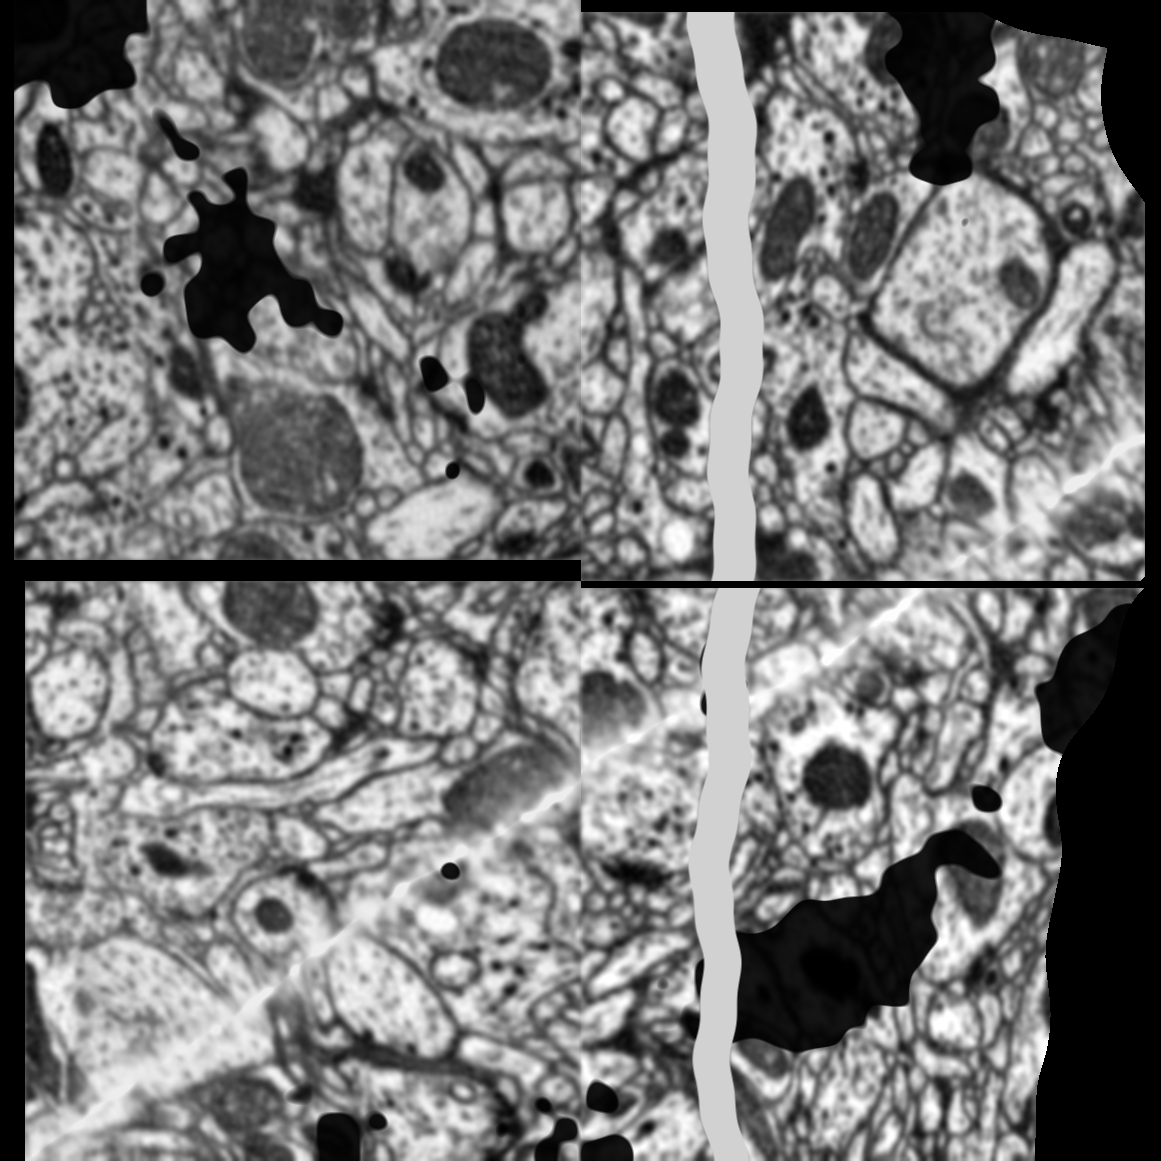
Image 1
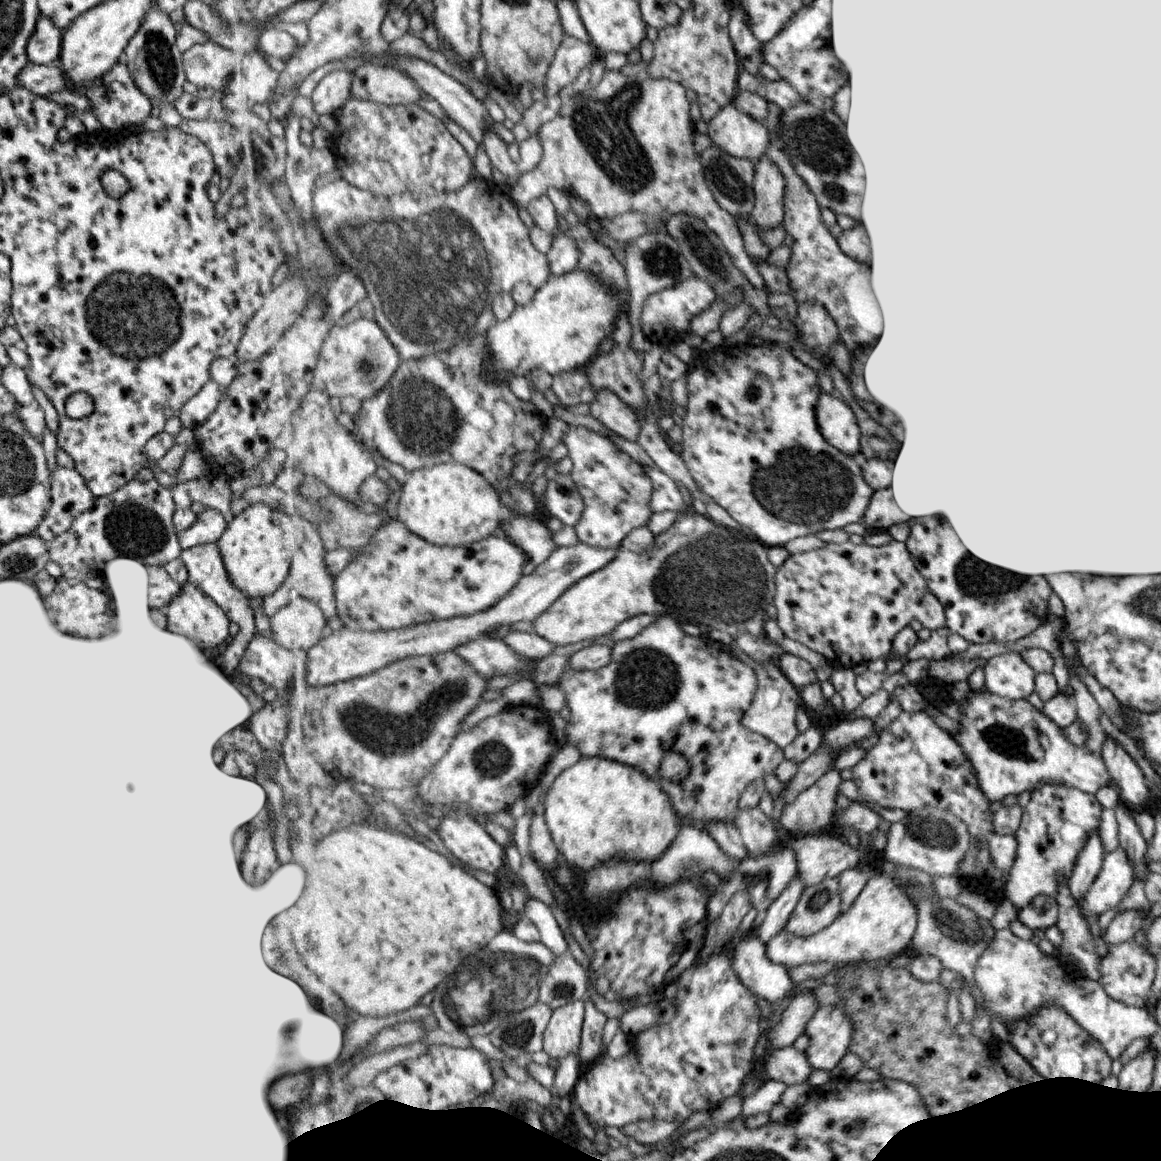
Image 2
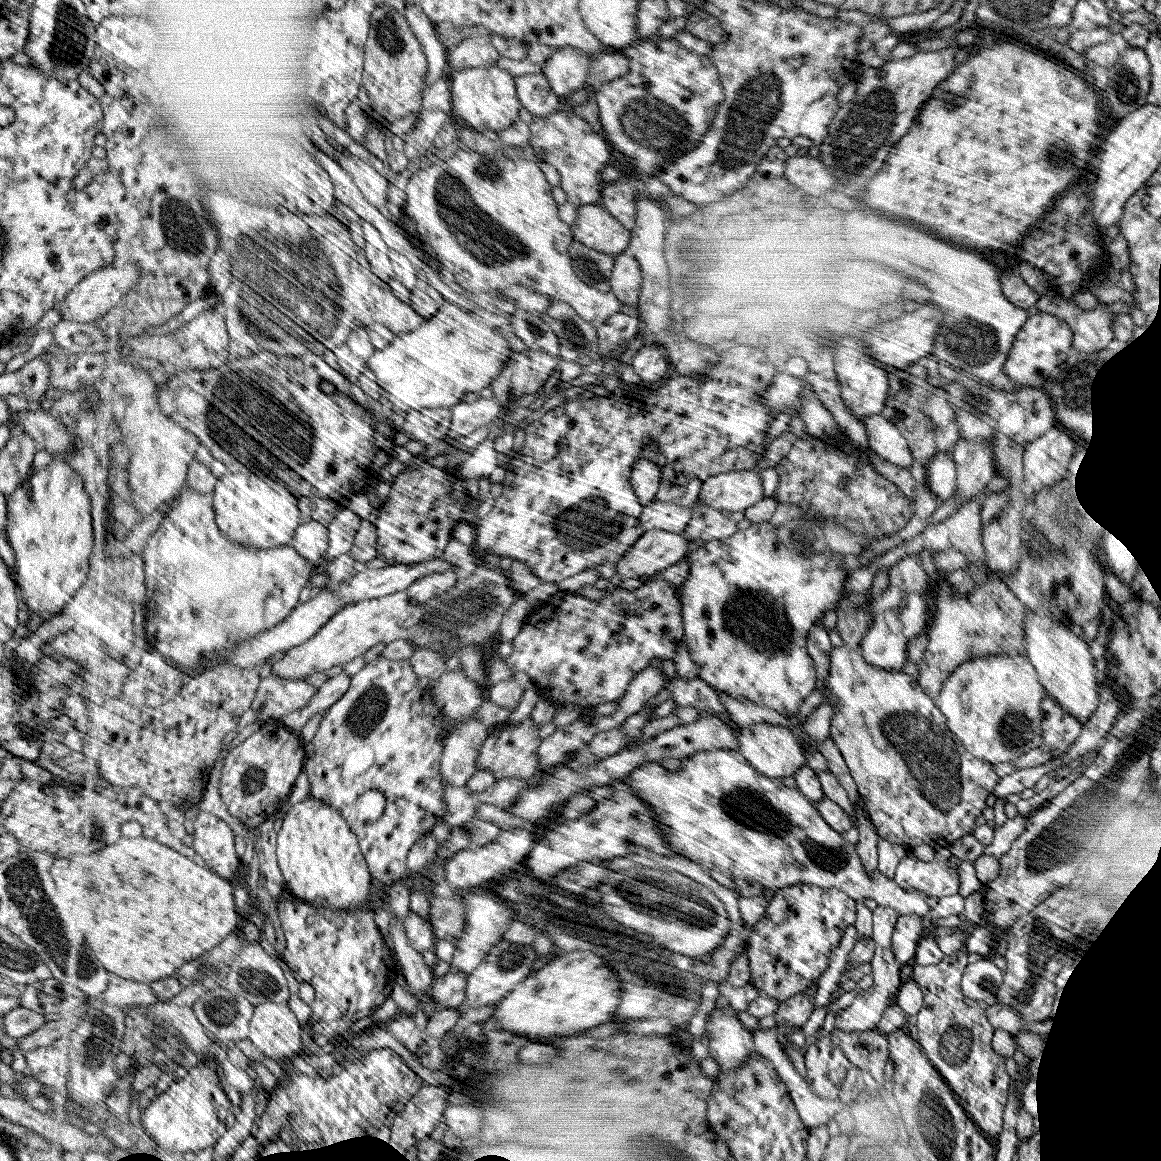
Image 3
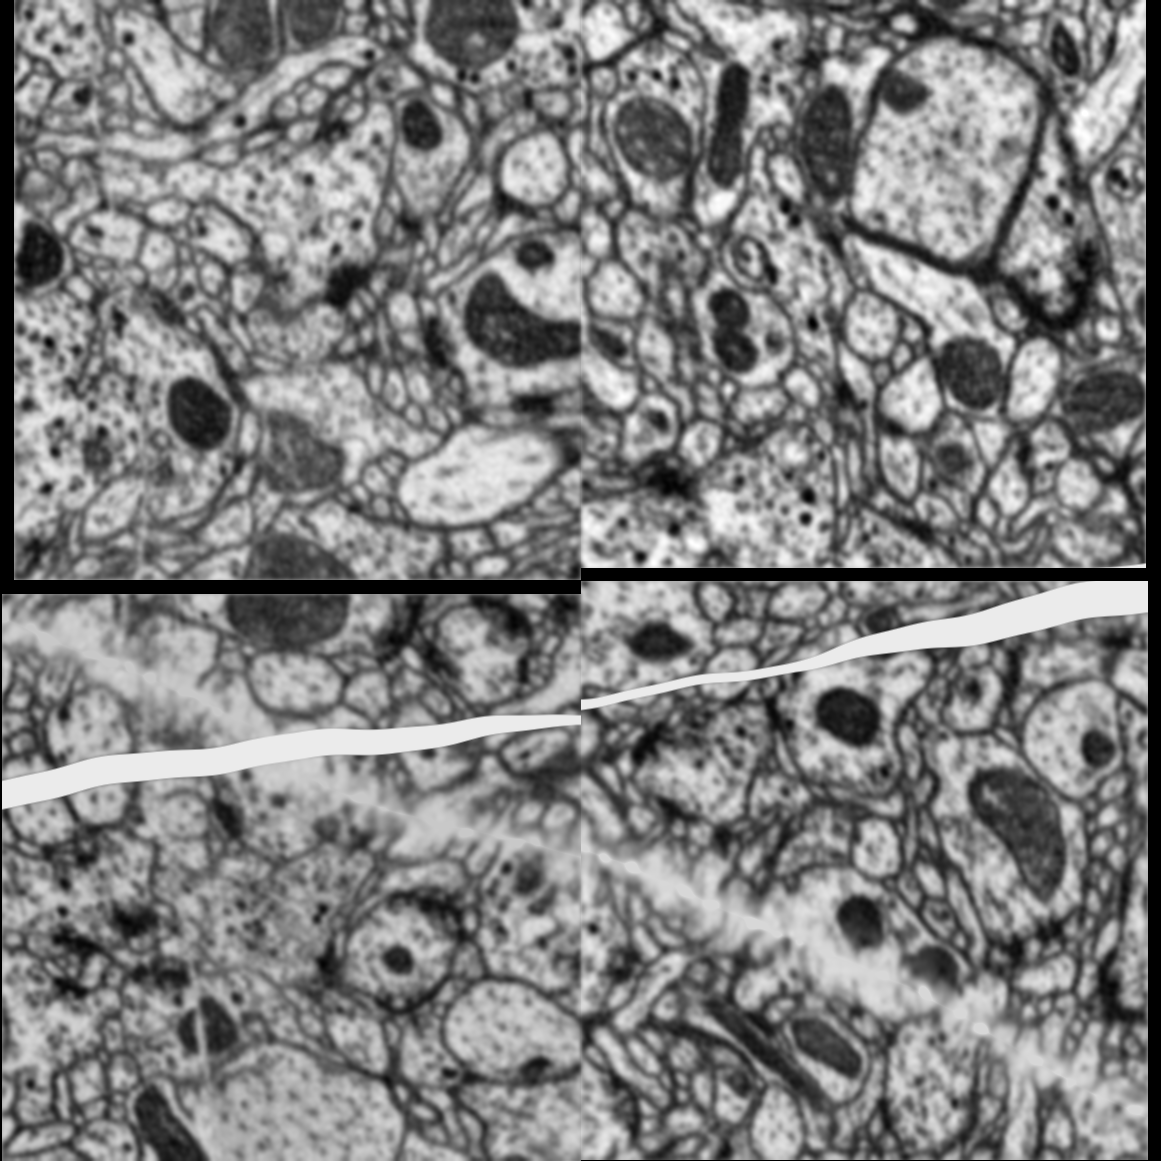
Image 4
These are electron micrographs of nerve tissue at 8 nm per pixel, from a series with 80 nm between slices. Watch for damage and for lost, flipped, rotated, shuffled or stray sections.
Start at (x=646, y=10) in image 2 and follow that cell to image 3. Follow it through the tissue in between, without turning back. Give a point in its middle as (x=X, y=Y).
(x=539, y=100)

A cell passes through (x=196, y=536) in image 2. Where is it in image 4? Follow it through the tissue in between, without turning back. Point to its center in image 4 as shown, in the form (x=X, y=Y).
(x=53, y=680)

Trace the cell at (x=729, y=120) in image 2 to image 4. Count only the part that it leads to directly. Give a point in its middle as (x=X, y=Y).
(x=615, y=291)

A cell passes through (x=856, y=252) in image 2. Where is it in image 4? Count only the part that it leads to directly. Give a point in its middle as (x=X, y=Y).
(x=752, y=406)

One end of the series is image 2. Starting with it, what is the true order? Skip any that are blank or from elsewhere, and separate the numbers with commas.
2, 1, 3, 4

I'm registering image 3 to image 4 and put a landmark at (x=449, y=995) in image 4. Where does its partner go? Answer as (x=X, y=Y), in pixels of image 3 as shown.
(x=289, y=816)

